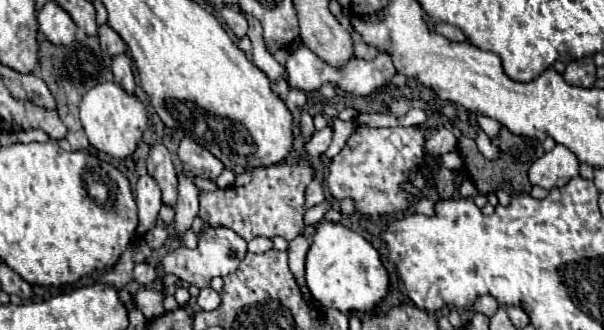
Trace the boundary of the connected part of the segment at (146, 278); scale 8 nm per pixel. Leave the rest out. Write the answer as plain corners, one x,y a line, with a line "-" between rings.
141,262
141,264
135,264
135,268
133,268
133,278
135,278
135,282
139,282
141,286
151,286
151,284
157,280
157,272
155,272
155,268
151,268
149,264

